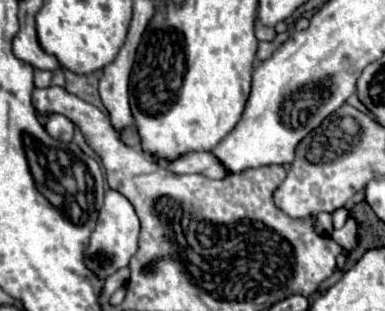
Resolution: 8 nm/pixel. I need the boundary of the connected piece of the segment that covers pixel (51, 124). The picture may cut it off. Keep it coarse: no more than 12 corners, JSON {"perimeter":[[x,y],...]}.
{"perimeter":[[52,114],[44,128],[54,140],[70,142],[74,124]]}

